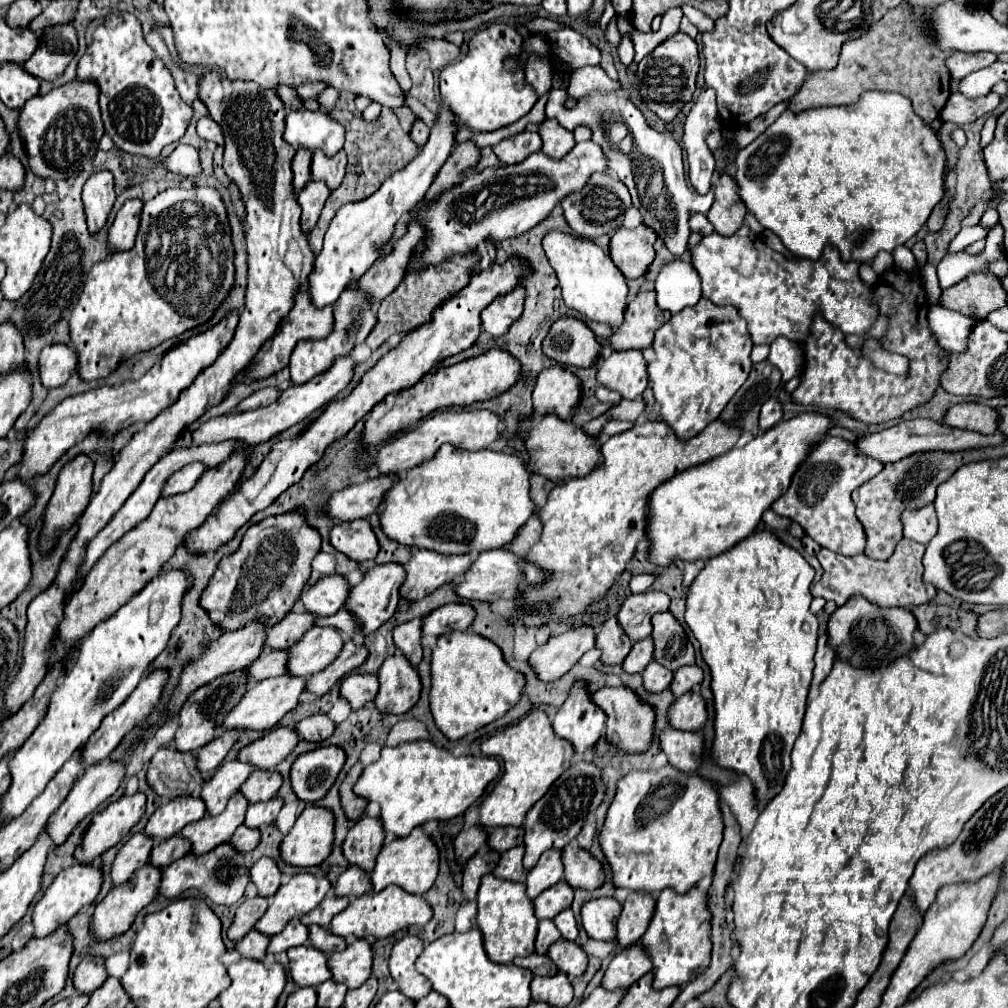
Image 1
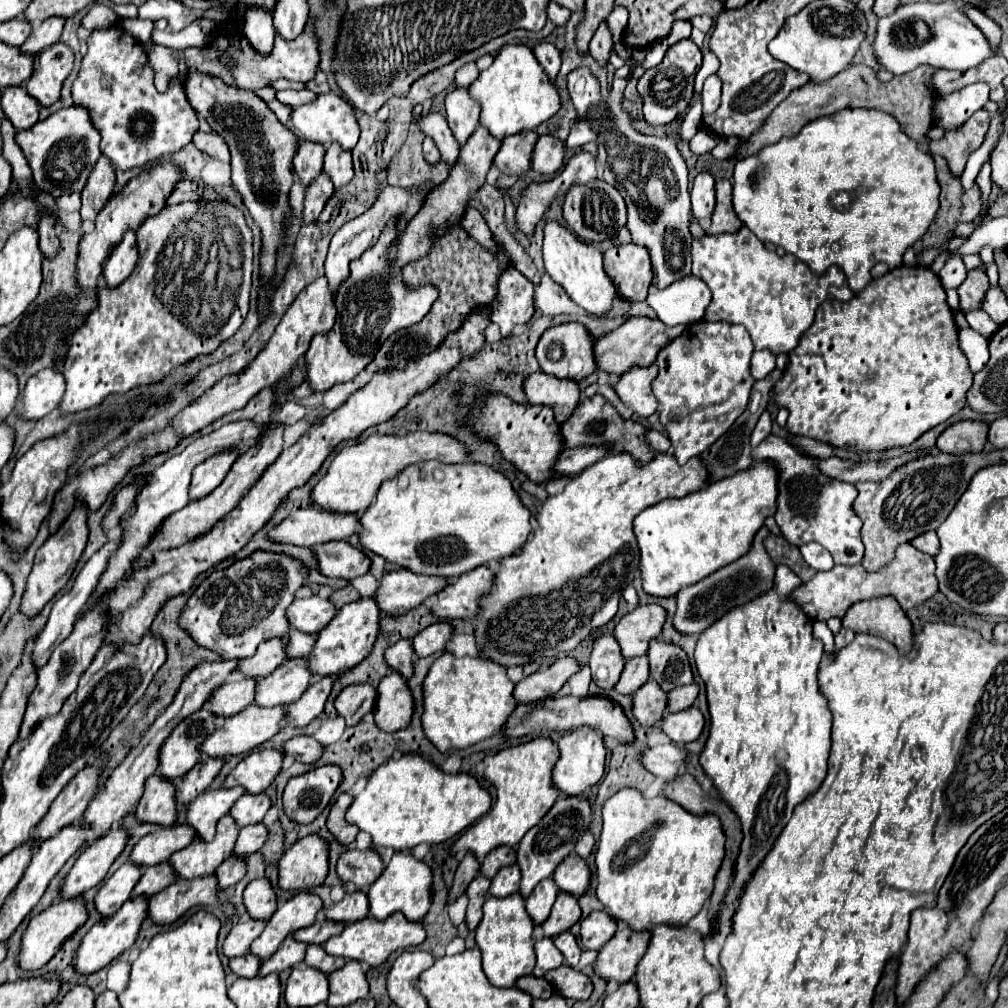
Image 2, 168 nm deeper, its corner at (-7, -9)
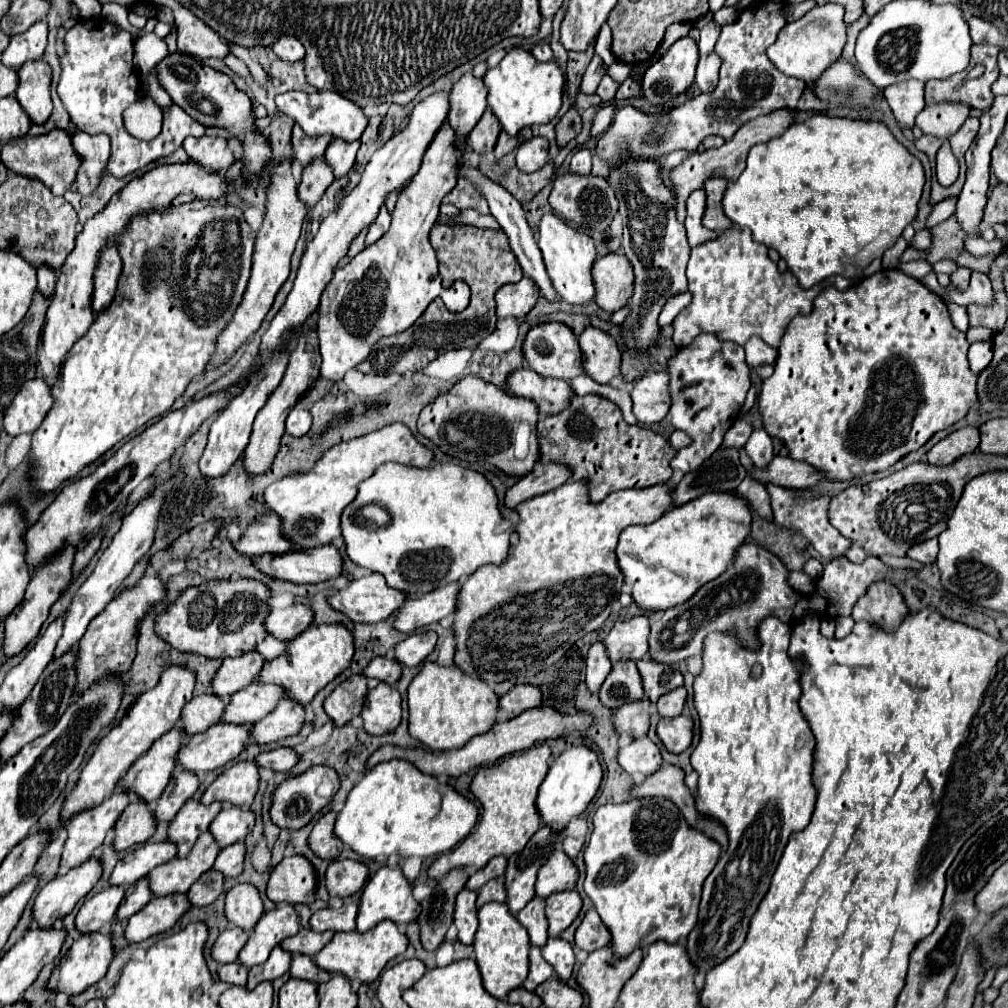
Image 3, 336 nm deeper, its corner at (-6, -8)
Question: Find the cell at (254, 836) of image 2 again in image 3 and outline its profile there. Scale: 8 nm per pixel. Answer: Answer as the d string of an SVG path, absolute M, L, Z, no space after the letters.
M238 841L220 851L214 869L222 871L226 877L236 877L244 869L244 859L246 859L246 845L244 841Z

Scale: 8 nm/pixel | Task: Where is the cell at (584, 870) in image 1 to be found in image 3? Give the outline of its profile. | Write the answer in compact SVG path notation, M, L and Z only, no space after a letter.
M554 851L538 871L536 895L548 897L556 891L574 889L576 881L578 881L578 869L572 863L572 859L564 851Z

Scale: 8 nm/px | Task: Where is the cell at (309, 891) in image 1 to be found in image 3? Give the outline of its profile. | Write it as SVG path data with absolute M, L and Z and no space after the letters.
M284 903L276 909L262 915L262 919L256 923L256 927L250 933L250 939L246 947L240 951L240 961L248 969L264 963L270 955L270 951L286 937L298 933L300 929L300 917L294 909L294 905Z

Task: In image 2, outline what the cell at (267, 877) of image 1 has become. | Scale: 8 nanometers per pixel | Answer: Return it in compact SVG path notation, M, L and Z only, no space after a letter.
M251 880L243 890L243 904L253 920L269 920L277 908L277 898L269 880Z

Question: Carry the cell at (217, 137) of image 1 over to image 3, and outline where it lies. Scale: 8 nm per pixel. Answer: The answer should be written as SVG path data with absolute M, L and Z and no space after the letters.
M186 137L182 145L188 153L188 157L204 167L210 167L214 171L226 171L236 159L232 151L226 147L224 137Z

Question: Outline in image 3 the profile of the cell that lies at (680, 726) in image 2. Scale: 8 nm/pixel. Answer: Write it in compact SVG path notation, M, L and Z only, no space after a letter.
M678 715L674 719L660 719L656 733L662 739L664 747L672 753L682 753L692 743L692 729L694 721L690 715Z

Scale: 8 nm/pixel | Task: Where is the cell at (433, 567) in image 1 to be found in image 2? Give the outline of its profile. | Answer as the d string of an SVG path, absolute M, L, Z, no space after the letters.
M393 568L379 580L373 598L381 614L401 616L419 606L425 598L437 594L445 586L445 578L413 574L405 568Z

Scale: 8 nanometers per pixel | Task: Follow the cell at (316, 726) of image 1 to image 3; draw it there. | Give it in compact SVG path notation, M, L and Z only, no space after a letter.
M278 747L256 757L260 767L272 767L274 771L290 771L300 761L300 755L290 747Z

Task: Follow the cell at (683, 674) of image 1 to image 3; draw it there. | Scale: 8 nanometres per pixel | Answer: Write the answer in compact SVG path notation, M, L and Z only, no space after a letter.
M678 687L678 689L662 695L658 699L658 703L656 703L658 705L658 713L662 717L678 717L682 713L682 709L684 709L686 697L688 697L688 693L686 693L684 687Z

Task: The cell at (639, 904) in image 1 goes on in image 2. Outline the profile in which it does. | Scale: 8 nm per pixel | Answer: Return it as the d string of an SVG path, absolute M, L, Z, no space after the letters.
M619 924L615 936L599 950L597 962L593 966L595 974L605 982L629 982L635 976L635 968L647 950L649 936L651 934L647 932L633 932L631 928Z

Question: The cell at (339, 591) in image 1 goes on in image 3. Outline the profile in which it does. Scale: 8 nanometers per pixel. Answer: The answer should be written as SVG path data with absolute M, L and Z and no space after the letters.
M294 603L284 609L272 609L266 619L266 629L270 631L270 635L282 641L292 641L312 623L314 623L314 611L304 603Z

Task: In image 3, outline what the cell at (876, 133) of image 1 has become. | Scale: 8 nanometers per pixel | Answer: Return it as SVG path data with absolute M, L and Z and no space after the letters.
M816 115L794 123L782 137L754 145L744 173L728 183L722 205L736 227L748 227L754 241L776 249L786 259L802 287L814 287L830 275L860 281L862 271L876 257L882 257L916 219L924 183L920 159L910 155L882 121Z

